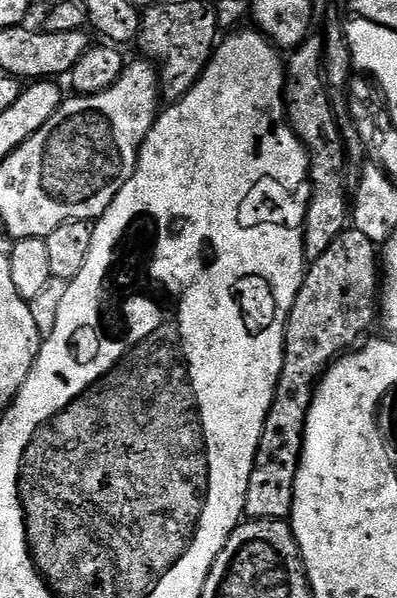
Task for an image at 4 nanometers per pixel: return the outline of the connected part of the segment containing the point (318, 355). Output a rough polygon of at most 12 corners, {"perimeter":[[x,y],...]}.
{"perimeter":[[347,229],[307,266],[246,494],[289,520],[318,380],[380,311],[380,251]]}

